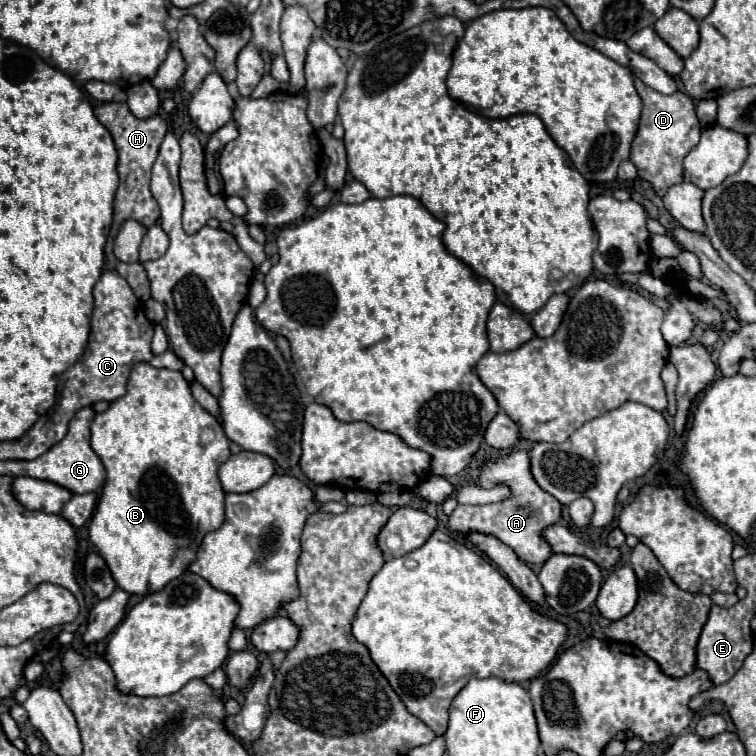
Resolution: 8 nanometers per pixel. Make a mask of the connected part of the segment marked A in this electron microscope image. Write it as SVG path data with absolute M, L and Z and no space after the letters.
M512 449L508 455L494 455L488 457L478 473L478 481L482 487L492 489L498 485L504 485L510 489L510 497L500 503L490 505L458 505L452 515L448 517L448 527L452 531L468 535L470 531L492 535L500 543L508 545L520 561L526 565L544 565L552 557L550 545L546 545L546 539L542 537L542 529L550 527L560 519L562 505L556 497L546 493L532 477L530 473L530 455L526 449Z

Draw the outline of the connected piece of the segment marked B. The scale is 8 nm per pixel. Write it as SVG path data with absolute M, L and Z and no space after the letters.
M138 363L128 379L128 391L124 397L116 399L110 403L110 407L104 413L96 413L94 421L92 421L92 449L94 453L102 459L104 467L106 467L106 483L100 495L100 501L96 505L96 511L92 515L90 521L90 539L92 543L98 547L100 555L106 559L106 563L110 565L112 577L116 581L116 585L128 593L136 593L136 595L148 595L148 593L156 593L160 591L168 581L176 579L180 575L180 565L174 565L176 561L176 549L180 547L190 547L192 551L198 549L198 545L202 543L204 535L218 529L224 523L224 491L222 485L218 481L218 467L230 457L230 449L228 449L228 437L224 435L224 429L218 425L218 421L204 409L200 407L190 391L190 385L186 383L186 379L182 377L180 371L170 371L170 369L156 369L150 363Z

